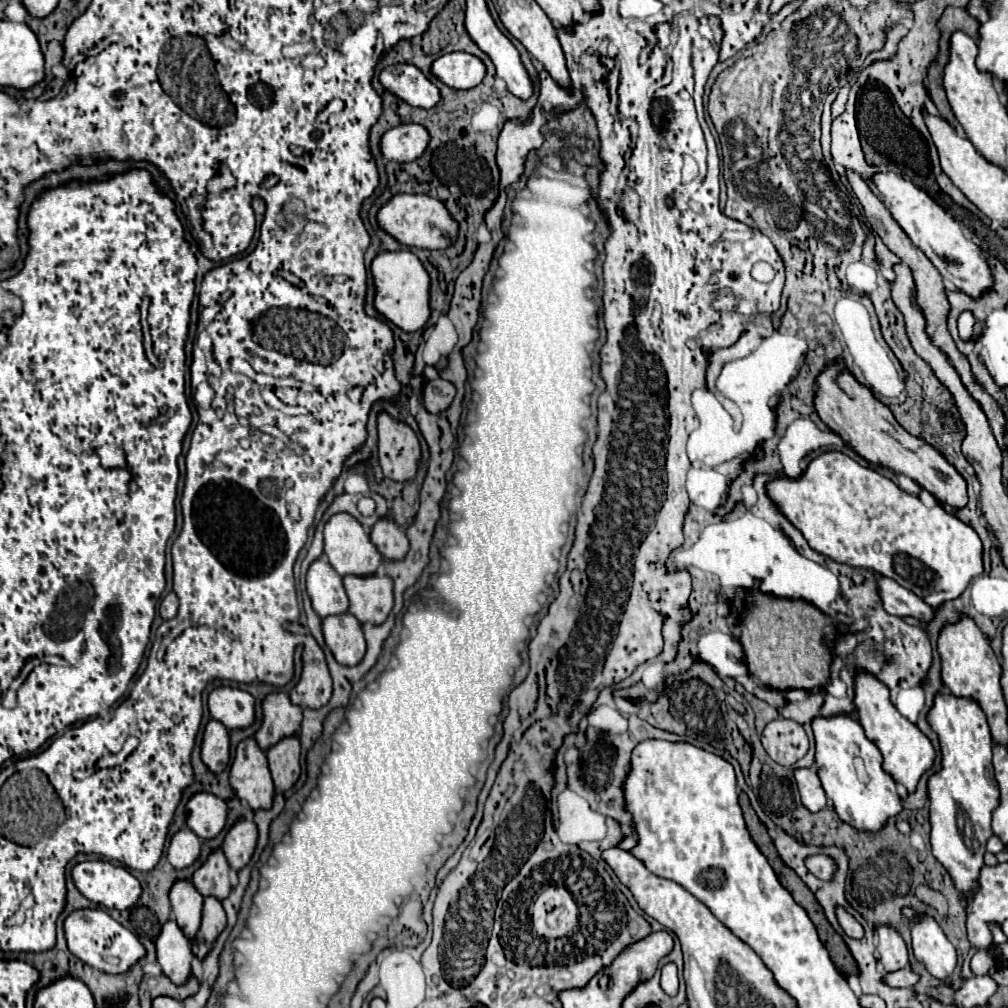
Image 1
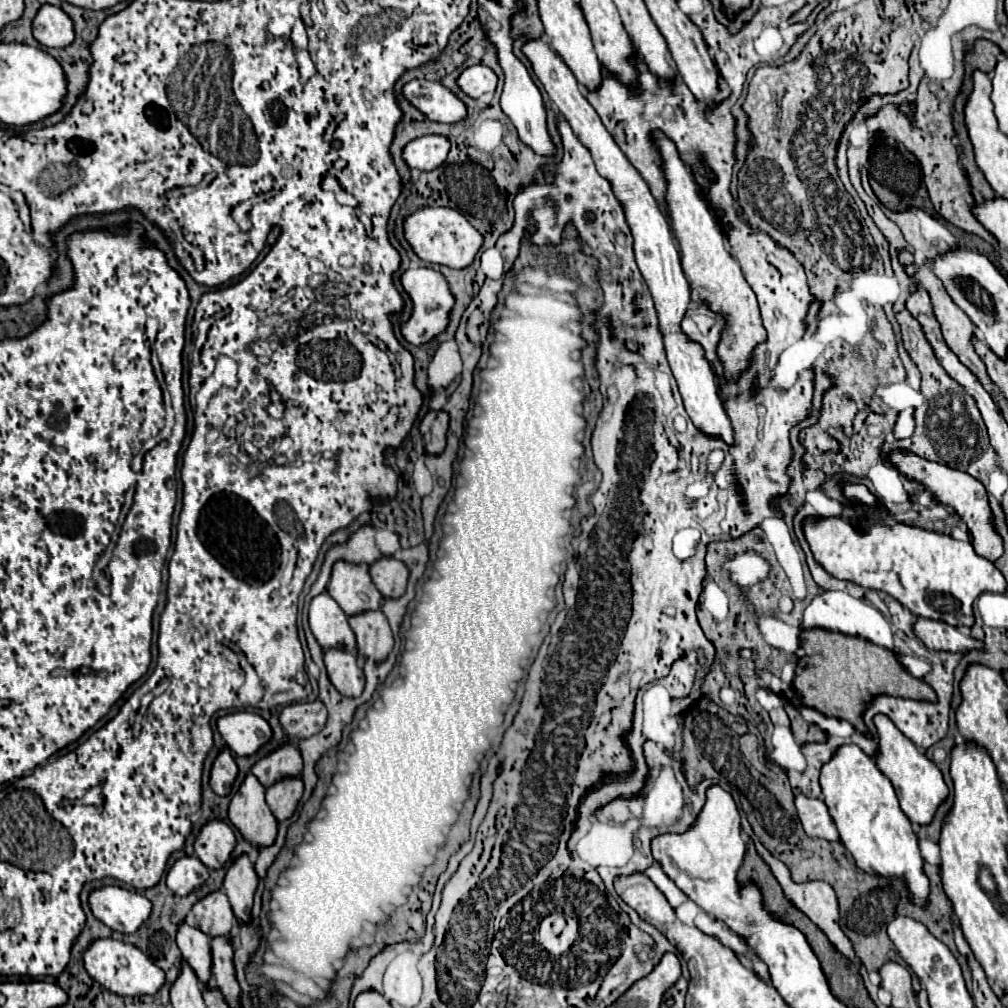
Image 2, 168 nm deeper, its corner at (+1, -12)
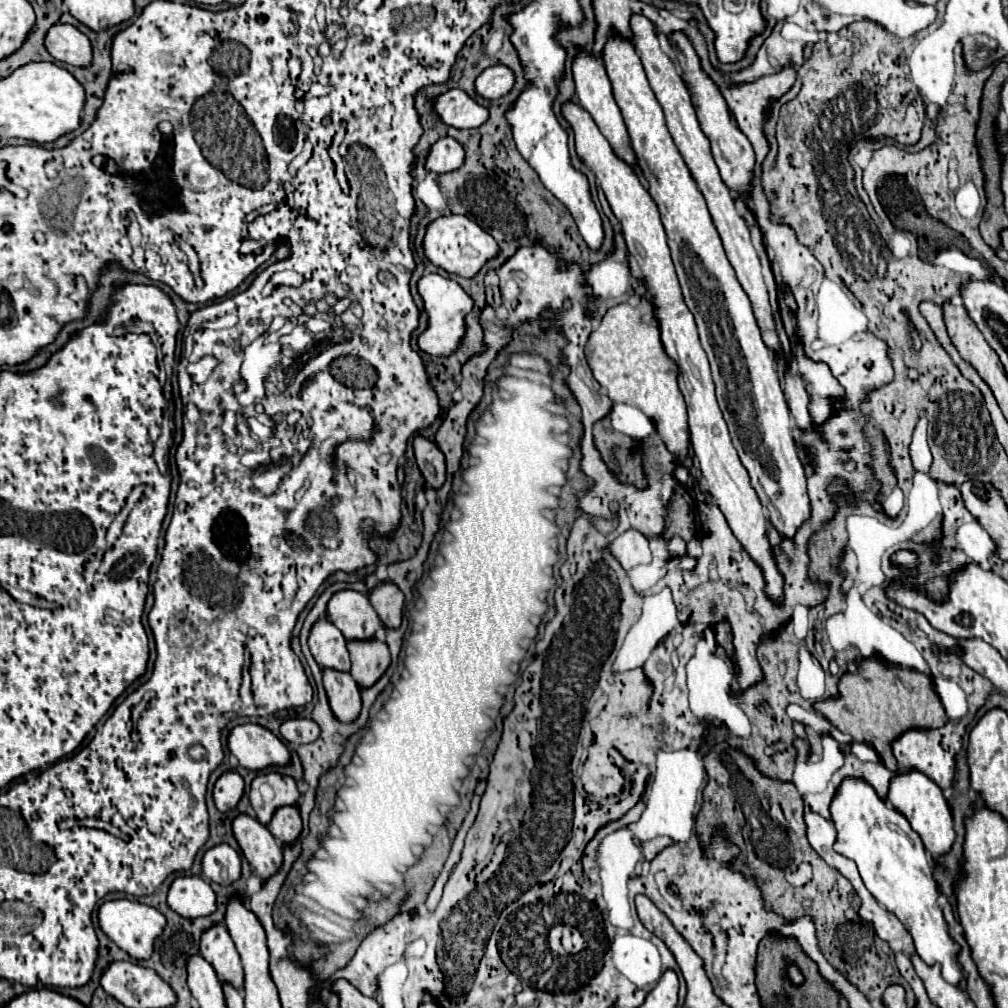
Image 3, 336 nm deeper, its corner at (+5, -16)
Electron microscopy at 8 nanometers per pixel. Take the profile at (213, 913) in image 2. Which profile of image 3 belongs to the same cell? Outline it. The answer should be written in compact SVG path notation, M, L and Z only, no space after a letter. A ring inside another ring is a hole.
M223 922L203 932L201 956L213 966L223 984L231 984L235 990L243 988L243 966Z

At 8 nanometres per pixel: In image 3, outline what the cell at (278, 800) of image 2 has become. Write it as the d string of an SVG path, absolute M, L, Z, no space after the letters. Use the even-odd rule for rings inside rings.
M283 806L275 812L271 824L267 826L269 832L283 844L283 846L291 846L297 842L303 824L301 824L301 816L299 810L295 806Z

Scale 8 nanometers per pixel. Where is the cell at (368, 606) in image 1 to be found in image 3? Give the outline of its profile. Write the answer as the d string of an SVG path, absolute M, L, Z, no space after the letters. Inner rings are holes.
M377 638L351 640L347 648L351 654L351 676L359 688L371 688L391 664L387 644L381 644Z

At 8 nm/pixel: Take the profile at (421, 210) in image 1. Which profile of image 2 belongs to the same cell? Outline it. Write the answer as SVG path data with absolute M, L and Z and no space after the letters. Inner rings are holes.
M419 208L409 214L403 222L405 240L411 244L413 252L429 264L445 264L449 268L465 268L473 262L479 246L483 244L481 234L457 212L451 208Z

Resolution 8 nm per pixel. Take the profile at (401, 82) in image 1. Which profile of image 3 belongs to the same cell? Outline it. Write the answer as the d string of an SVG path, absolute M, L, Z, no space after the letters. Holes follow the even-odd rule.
M453 88L435 100L435 112L447 126L479 128L487 122L489 110L477 104L465 90Z

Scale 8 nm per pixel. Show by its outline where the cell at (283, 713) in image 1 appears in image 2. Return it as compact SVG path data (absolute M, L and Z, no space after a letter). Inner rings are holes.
M289 740L281 744L277 750L267 754L263 760L257 760L251 772L261 780L261 784L267 788L273 782L277 782L283 776L299 776L301 774L301 752L299 748Z

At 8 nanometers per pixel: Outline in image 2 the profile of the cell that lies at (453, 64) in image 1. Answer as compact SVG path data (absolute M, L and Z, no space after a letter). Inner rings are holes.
M477 64L477 66L469 66L467 70L461 72L461 76L457 78L457 86L471 98L479 98L485 92L495 92L497 86L497 76L491 68Z

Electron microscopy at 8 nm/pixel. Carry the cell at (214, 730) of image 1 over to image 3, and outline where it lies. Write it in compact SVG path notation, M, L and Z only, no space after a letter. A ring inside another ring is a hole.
M225 772L213 790L213 798L215 798L215 806L219 812L229 812L233 808L237 808L241 796L243 796L243 778L237 772Z

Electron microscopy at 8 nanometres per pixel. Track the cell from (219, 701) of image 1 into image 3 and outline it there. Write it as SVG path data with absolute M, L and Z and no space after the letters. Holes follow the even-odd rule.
M259 724L235 726L229 734L229 750L247 770L287 766L291 762L291 752L287 746Z

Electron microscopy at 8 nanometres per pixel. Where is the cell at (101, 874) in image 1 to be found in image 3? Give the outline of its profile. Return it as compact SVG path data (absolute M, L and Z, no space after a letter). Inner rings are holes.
M123 898L123 900L105 902L99 908L99 924L101 924L101 930L131 958L147 960L147 956L151 956L153 952L153 942L163 934L163 928L167 926L167 918L159 910L147 904Z

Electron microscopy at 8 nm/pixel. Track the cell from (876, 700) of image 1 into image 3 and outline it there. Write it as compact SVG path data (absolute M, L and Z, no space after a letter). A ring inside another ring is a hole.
M911 772L911 774L899 774L891 780L891 788L889 788L889 802L891 806L901 812L907 822L911 824L911 828L921 836L925 848L929 850L931 858L941 858L945 854L949 854L953 842L955 842L955 830L953 830L953 818L951 818L951 810L943 798L941 788L929 780L925 774L921 772Z

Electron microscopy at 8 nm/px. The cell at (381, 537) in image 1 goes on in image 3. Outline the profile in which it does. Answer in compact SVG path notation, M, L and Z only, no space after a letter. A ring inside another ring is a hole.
M379 584L369 594L371 606L379 614L379 620L385 628L399 628L401 626L401 610L403 610L403 592L391 584Z

